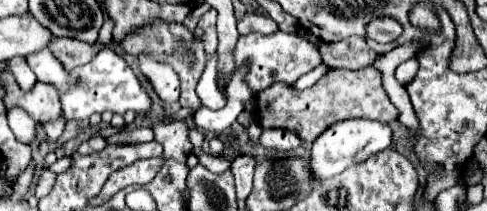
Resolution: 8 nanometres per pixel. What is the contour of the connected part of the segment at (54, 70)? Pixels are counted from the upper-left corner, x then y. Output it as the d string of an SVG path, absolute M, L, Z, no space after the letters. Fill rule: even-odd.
M108 46L104 50L100 50L88 64L74 68L72 72L64 70L64 66L52 56L52 52L48 48L26 56L26 60L40 82L48 82L48 84L56 86L56 90L60 92L62 116L66 120L88 120L94 112L98 112L98 114L112 112L112 114L124 116L128 110L134 110L142 118L150 116L152 100L150 100L148 92L142 88L140 80L136 78L132 68L124 62L124 58L118 56Z

